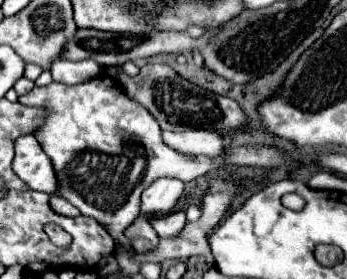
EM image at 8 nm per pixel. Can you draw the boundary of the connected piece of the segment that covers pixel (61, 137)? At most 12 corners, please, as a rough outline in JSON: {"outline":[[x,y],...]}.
{"outline":[[105,74],[35,86],[59,196],[115,246],[161,176],[299,166],[279,148],[185,156]]}

